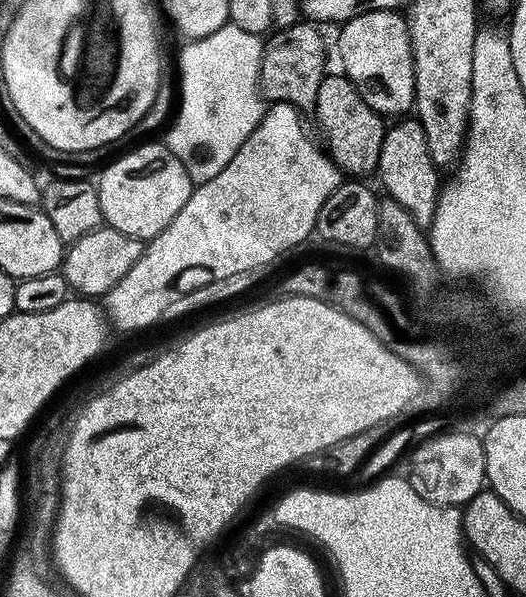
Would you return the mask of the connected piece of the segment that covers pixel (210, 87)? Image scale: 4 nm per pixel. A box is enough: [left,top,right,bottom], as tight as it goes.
[166,21,266,185]

